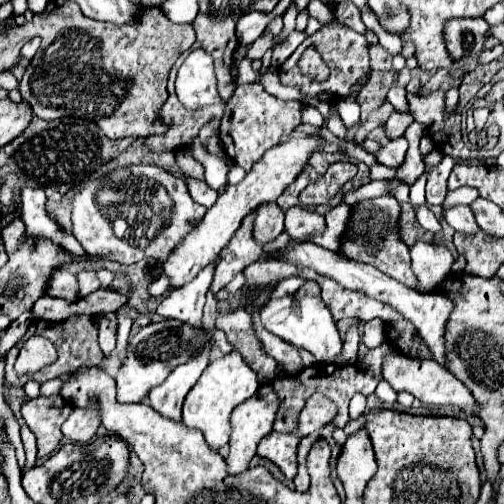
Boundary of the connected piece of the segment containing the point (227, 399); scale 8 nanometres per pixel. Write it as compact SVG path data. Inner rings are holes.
M230 352L226 356L220 356L210 362L210 366L204 370L202 378L194 384L194 388L188 392L182 408L182 424L192 430L200 430L204 434L206 444L212 450L220 450L228 438L230 438L230 414L232 410L248 400L258 390L258 378L246 366L242 356L238 352Z

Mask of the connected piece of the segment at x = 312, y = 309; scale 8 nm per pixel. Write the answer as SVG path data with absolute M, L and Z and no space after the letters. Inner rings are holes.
M290 294L290 296L282 296L282 298L270 298L260 308L260 320L268 332L272 332L274 336L282 338L284 342L288 342L296 348L308 350L322 364L336 362L338 354L342 352L342 338L338 336L332 312L326 306L326 302L318 296Z

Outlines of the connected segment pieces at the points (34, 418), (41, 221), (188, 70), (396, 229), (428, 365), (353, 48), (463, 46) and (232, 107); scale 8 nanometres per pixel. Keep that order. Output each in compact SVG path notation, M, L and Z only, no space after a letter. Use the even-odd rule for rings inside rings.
M60 396L34 398L24 404L24 420L38 438L38 460L50 456L62 438L60 426L68 418L68 402Z
M22 188L22 214L20 218L26 224L28 236L46 236L58 244L62 244L72 254L84 254L82 246L72 240L70 232L60 230L48 216L46 216L46 194L40 188Z
M194 50L184 60L176 78L178 100L188 108L222 102L216 89L213 59L204 50Z
M388 192L382 194L374 200L362 200L356 202L352 206L346 230L342 234L342 242L340 242L340 254L346 256L348 260L356 260L356 262L364 262L370 264L374 268L378 268L380 272L388 274L390 278L402 282L404 286L412 288L412 290L420 290L420 284L416 280L416 276L410 270L410 254L408 254L408 246L400 240L400 202Z
M388 354L382 360L382 378L396 390L396 392L410 392L414 398L418 398L424 404L430 406L458 406L464 412L474 410L474 398L470 398L470 392L458 378L454 378L442 364L436 360L422 360L414 362L414 358L402 358L402 354Z
M334 20L334 24L330 24L330 28L328 28L328 26L322 28L320 34L322 34L322 40L312 42L312 48L316 48L316 50L320 52L320 56L322 56L324 62L332 62L332 74L330 74L330 78L328 78L326 82L316 82L316 80L312 80L310 76L302 74L302 72L298 70L298 64L292 62L286 70L280 70L280 80L282 80L282 84L298 86L298 88L302 88L306 94L314 94L314 96L324 98L324 100L346 98L346 96L350 96L352 92L358 94L358 92L366 86L366 82L368 82L368 78L370 78L370 66L368 66L370 58L368 58L368 42L366 42L366 38L364 38L362 34L354 34L352 30L346 30L344 26L338 26L338 20ZM356 84L360 84L358 90L354 90Z
M462 18L444 24L444 42L448 54L454 60L464 56L476 56L484 48L488 36L488 24L484 18Z
M246 84L236 86L234 96L226 102L226 112L222 116L220 124L220 142L224 152L232 162L242 166L246 172L252 168L252 164L272 146L280 144L286 136L294 132L296 126L302 124L302 102L282 102L274 96L270 96L262 84Z

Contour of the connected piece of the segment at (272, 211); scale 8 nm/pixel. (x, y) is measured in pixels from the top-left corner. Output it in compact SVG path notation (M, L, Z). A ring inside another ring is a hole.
M276 202L258 206L254 228L252 228L252 238L256 242L266 244L278 238L280 232L284 232L284 212L280 210L280 206Z

